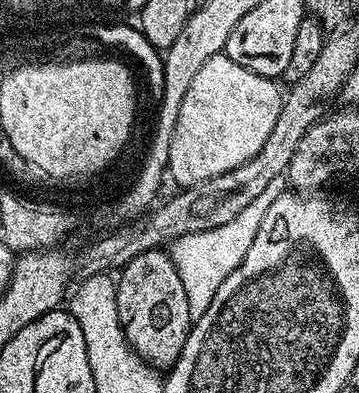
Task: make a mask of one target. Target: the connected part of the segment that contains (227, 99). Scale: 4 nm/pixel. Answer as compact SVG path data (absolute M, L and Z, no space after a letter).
M223 53L210 57L202 69L194 77L190 89L186 89L186 97L182 97L182 105L178 109L178 121L174 125L174 133L170 141L167 174L181 188L195 187L197 183L218 177L238 165L253 159L266 145L270 131L280 116L282 91L276 88L273 80L265 75L254 73Z

